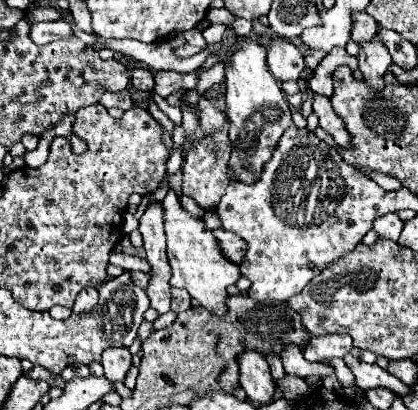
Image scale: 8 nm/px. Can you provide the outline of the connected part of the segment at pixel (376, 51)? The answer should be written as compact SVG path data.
M374 35L370 41L360 43L358 51L358 69L364 73L366 83L374 89L382 91L384 87L384 73L390 65L390 53L386 45L380 41L378 35Z

